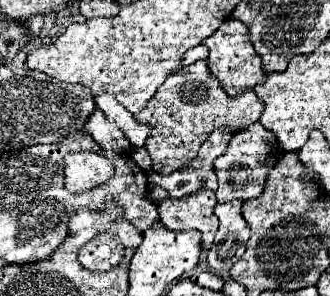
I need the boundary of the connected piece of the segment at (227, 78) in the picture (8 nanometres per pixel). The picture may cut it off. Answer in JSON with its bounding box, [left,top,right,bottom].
[204,20,264,96]

